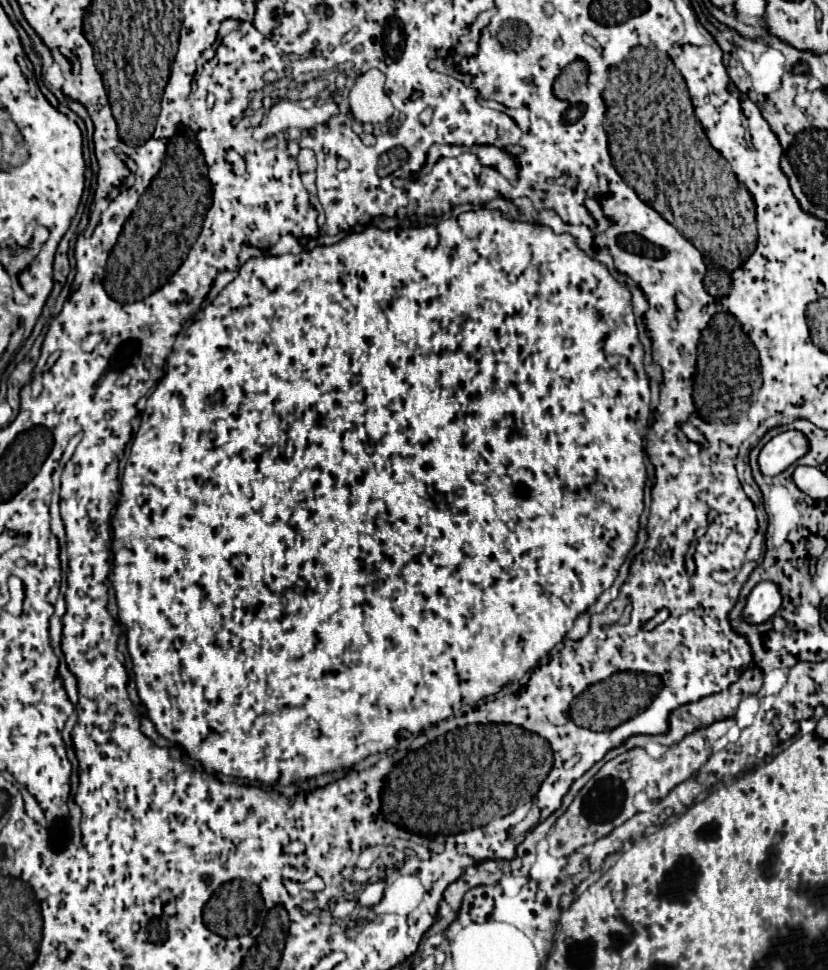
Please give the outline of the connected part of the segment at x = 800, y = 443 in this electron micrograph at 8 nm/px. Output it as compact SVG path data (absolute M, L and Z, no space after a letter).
M784 431L770 439L758 457L760 471L764 477L774 477L782 471L786 471L796 459L804 457L808 453L810 445L804 433L800 431Z

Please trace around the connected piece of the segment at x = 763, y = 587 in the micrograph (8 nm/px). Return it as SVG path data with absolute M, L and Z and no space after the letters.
M760 581L748 595L748 605L742 611L744 621L764 623L768 621L782 605L780 587L772 581Z

